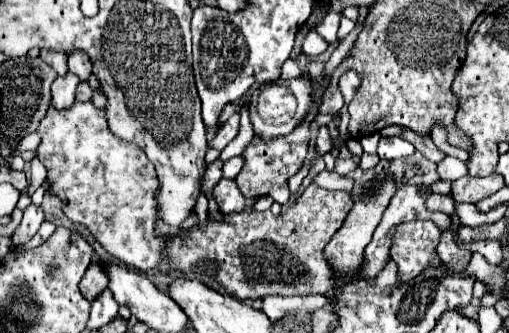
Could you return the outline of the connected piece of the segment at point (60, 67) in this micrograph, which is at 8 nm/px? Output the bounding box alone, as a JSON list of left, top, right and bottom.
[40,50,68,76]

